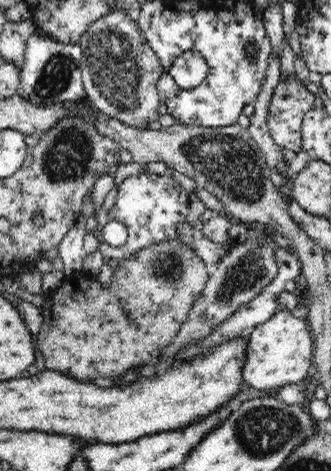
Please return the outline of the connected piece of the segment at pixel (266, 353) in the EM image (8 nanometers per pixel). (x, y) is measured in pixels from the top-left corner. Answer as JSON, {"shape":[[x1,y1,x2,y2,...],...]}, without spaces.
{"shape":[[278,310,270,320,258,325,247,336,248,352,244,378,248,385,266,392,304,384,313,373,314,339,309,323,291,312]]}

